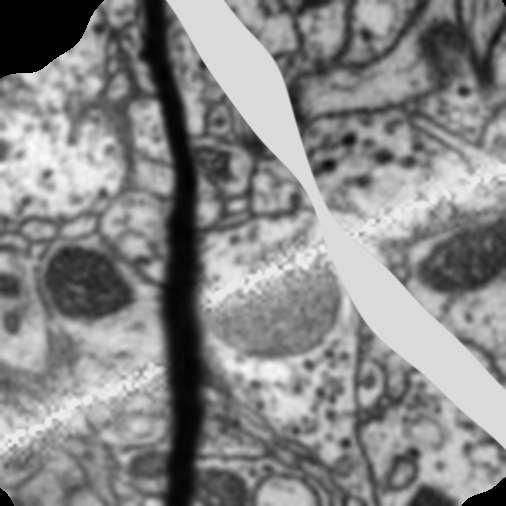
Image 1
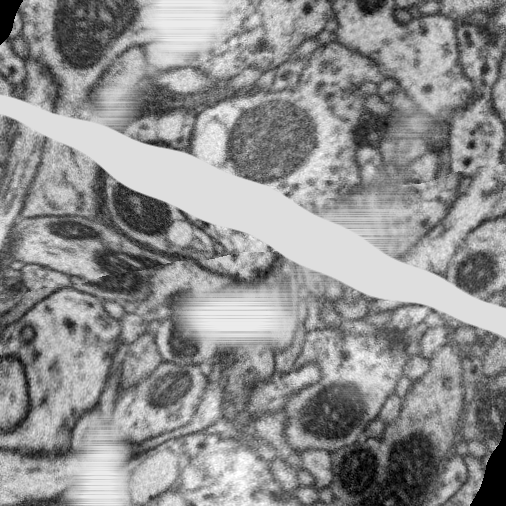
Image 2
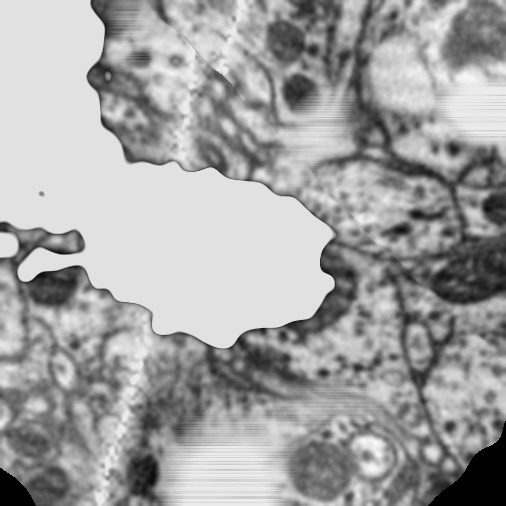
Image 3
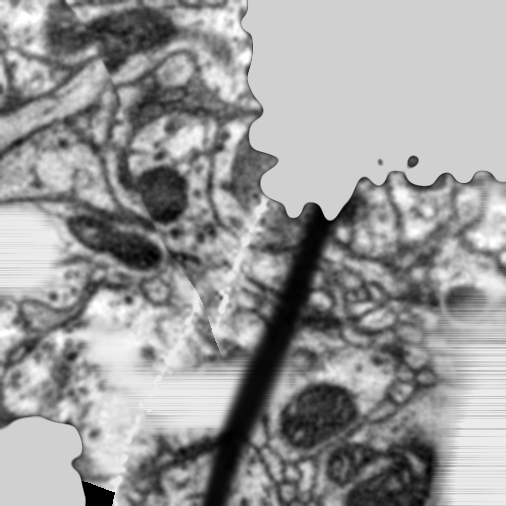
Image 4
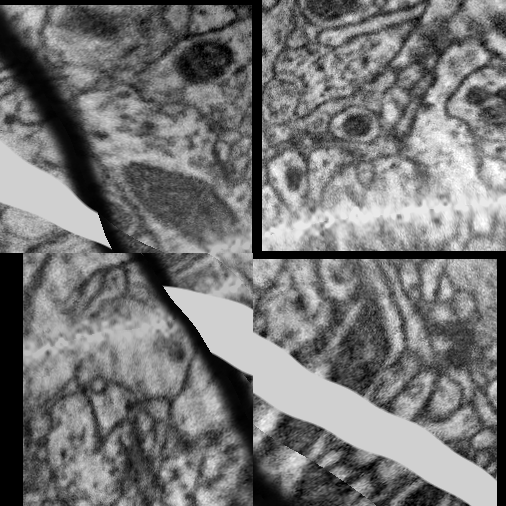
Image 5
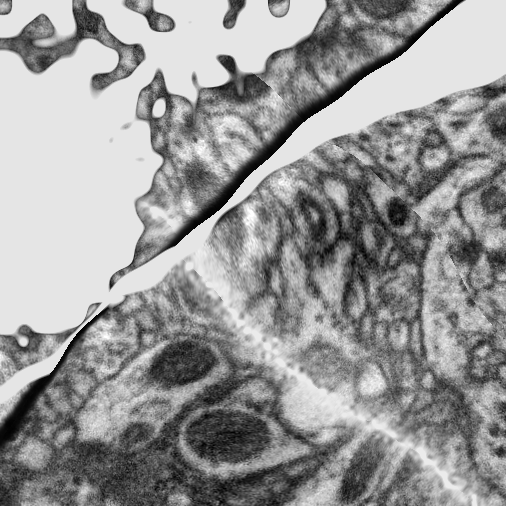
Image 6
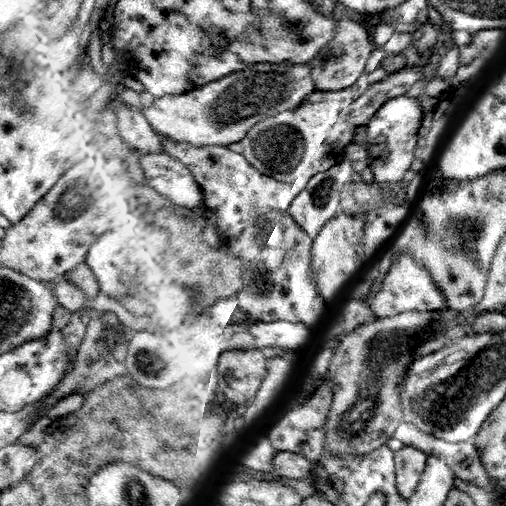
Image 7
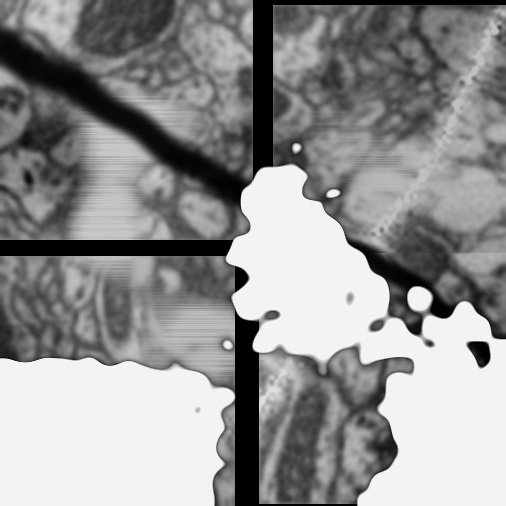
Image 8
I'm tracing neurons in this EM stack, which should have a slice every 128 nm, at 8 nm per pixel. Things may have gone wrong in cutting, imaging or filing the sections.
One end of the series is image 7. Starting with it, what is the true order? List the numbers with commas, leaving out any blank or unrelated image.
7, 8, 5, 6, 2, 4, 1, 3

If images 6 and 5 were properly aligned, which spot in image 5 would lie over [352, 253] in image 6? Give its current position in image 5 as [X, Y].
[317, 172]

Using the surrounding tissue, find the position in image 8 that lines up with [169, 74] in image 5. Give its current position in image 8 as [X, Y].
[305, 116]

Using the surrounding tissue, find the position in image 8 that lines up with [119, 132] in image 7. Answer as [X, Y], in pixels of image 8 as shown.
[348, 121]

